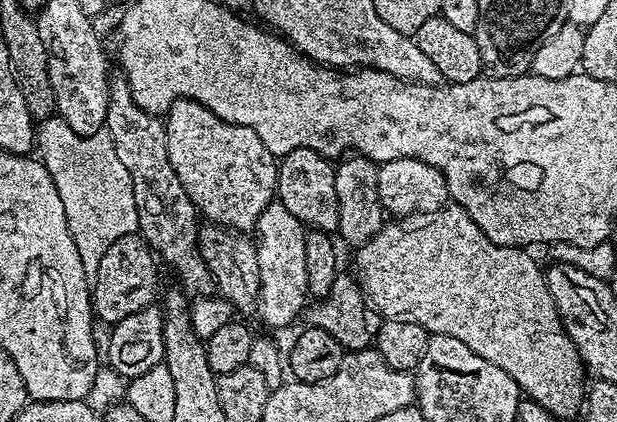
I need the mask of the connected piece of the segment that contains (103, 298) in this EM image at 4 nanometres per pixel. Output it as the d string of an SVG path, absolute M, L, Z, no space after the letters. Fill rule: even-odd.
M140 234L124 235L116 239L103 253L91 287L96 318L100 322L102 319L106 325L112 325L123 321L125 317L131 317L131 313L139 313L139 309L150 306L154 302L153 290L157 287L157 267L159 268L159 263L153 248Z

